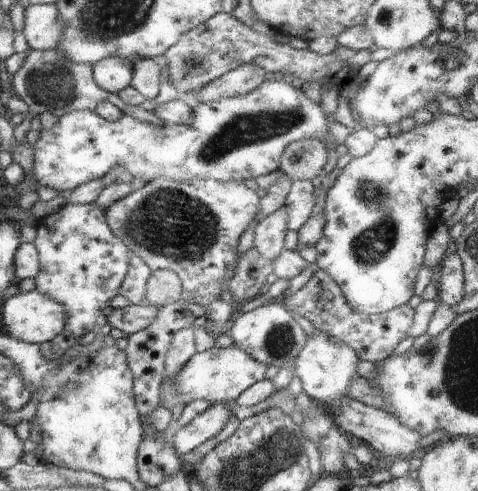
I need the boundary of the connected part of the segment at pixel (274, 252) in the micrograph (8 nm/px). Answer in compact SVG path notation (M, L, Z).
M286 202L270 215L260 220L255 230L252 248L263 257L276 259L282 252L288 228Z

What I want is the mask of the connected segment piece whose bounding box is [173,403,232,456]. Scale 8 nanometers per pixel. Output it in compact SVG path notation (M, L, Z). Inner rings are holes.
M226 403L211 404L200 416L197 416L189 425L178 428L173 444L178 454L188 454L194 448L216 436L230 418L231 411Z

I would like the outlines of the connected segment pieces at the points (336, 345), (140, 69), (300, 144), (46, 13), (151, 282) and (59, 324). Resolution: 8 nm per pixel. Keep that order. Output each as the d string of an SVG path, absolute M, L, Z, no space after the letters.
M314 329L312 334L306 334L305 343L295 358L295 376L300 378L303 392L312 402L328 406L332 401L348 396L347 388L352 377L357 375L355 368L359 361L357 354L348 344Z
M135 56L132 62L131 86L142 94L145 100L152 100L157 96L160 87L160 62L141 56Z
M303 138L291 142L282 151L279 168L292 181L311 181L324 174L328 150L323 142L313 138Z
M55 4L30 5L25 8L24 25L19 33L24 35L30 49L47 51L55 48L63 35L58 13Z
M168 269L151 271L147 280L145 299L148 304L159 308L172 304L181 298L181 280Z
M28 291L10 296L3 304L2 320L4 330L16 340L40 345L62 333L66 326L67 314L63 304L53 301L38 291Z

